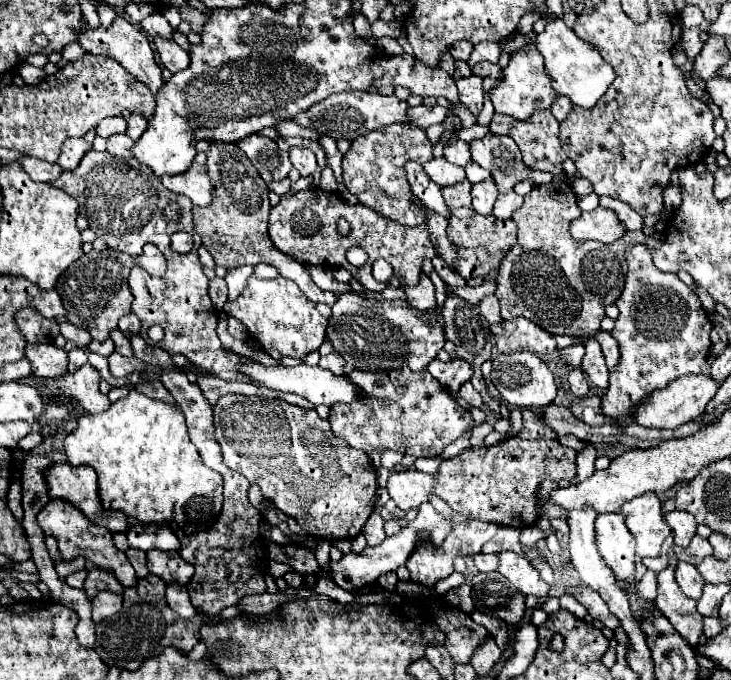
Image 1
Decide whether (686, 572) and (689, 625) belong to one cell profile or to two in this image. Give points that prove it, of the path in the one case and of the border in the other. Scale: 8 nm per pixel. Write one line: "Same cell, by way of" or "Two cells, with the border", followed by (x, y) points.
Two cells, with the border (675, 563), (676, 583), (678, 583), (684, 595), (687, 595), (688, 597), (697, 600)

